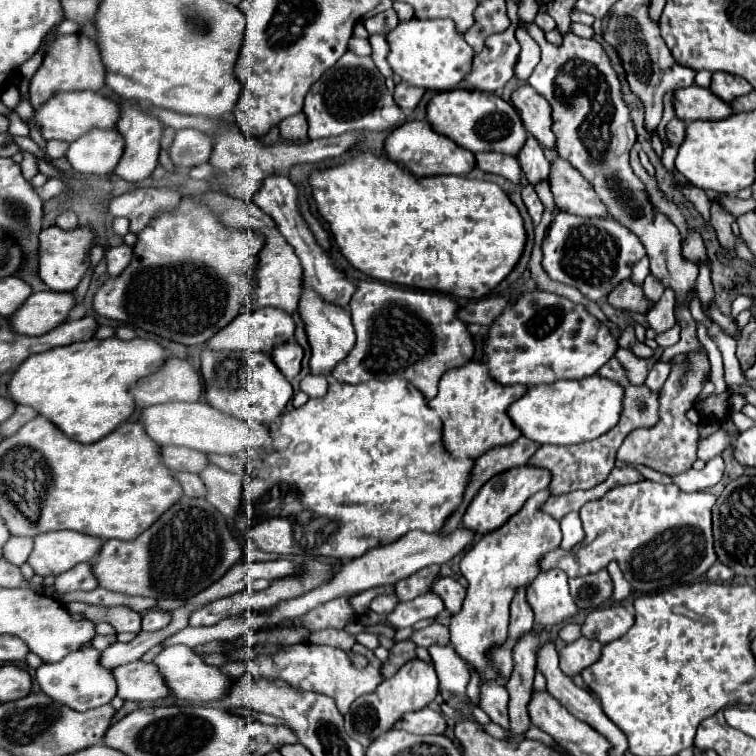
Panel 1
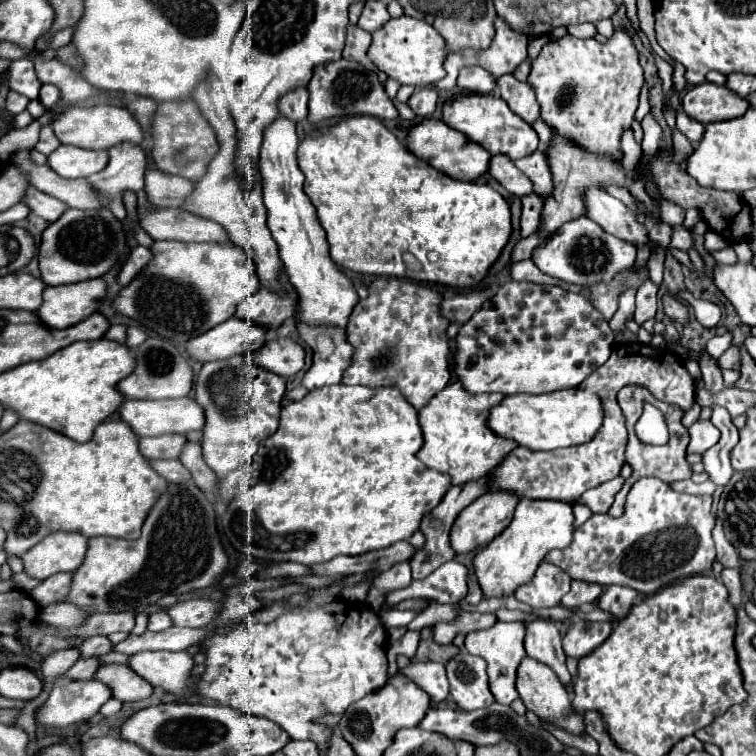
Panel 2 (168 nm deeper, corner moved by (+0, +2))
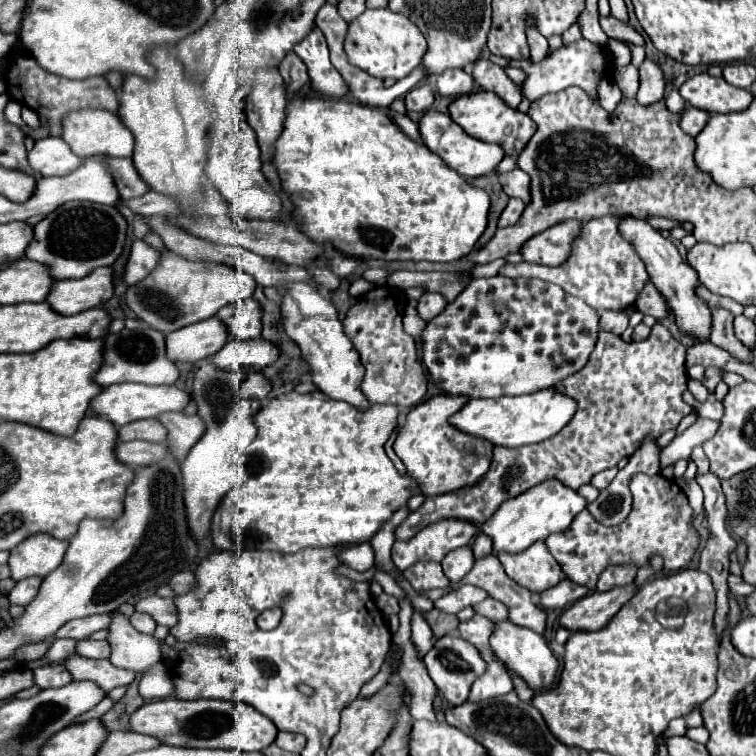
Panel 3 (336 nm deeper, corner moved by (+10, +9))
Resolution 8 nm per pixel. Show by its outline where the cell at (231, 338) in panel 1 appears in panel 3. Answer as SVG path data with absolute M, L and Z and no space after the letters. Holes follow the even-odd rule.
M212 316L168 334L166 354L172 362L196 362L214 356L228 340L228 330L224 330L224 324Z

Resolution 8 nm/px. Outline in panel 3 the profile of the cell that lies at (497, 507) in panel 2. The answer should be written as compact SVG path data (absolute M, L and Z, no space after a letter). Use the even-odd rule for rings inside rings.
M444 518L428 524L410 542L394 542L394 564L398 570L410 568L418 560L440 562L450 550L468 546L480 532L474 522L460 518Z

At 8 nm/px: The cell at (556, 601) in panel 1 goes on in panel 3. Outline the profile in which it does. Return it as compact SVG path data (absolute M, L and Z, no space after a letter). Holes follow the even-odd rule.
M536 542L520 554L500 554L500 562L506 574L530 592L542 594L544 590L556 586L564 576L560 564L548 554L544 542Z

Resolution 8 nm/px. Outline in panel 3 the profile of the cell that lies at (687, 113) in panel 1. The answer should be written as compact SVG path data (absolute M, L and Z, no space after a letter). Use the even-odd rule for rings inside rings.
M698 74L680 86L680 96L694 108L706 112L740 112L754 98L748 90L730 86L724 78Z

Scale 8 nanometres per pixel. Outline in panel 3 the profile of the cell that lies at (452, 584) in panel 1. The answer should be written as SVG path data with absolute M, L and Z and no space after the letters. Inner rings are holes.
M464 546L462 550L452 550L444 556L444 562L442 562L442 570L444 570L444 576L450 580L450 582L458 582L462 580L474 566L474 558L472 558L472 550L470 546Z

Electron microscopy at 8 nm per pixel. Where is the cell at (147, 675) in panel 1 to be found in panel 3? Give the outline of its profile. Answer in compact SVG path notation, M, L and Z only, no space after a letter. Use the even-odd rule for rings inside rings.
M70 656L66 662L68 672L74 680L92 680L104 692L110 692L116 686L128 686L134 680L132 670L122 670L110 664L110 660L92 660L84 656Z

